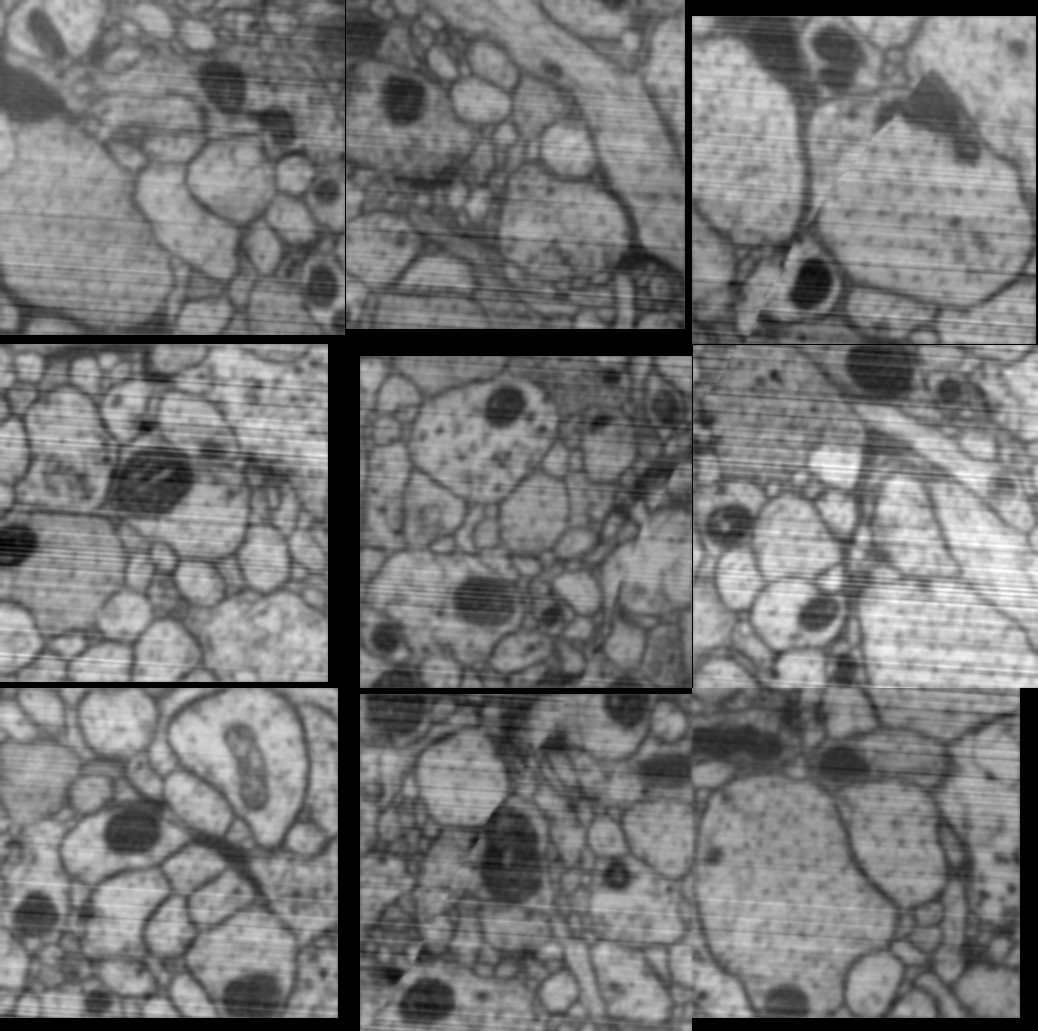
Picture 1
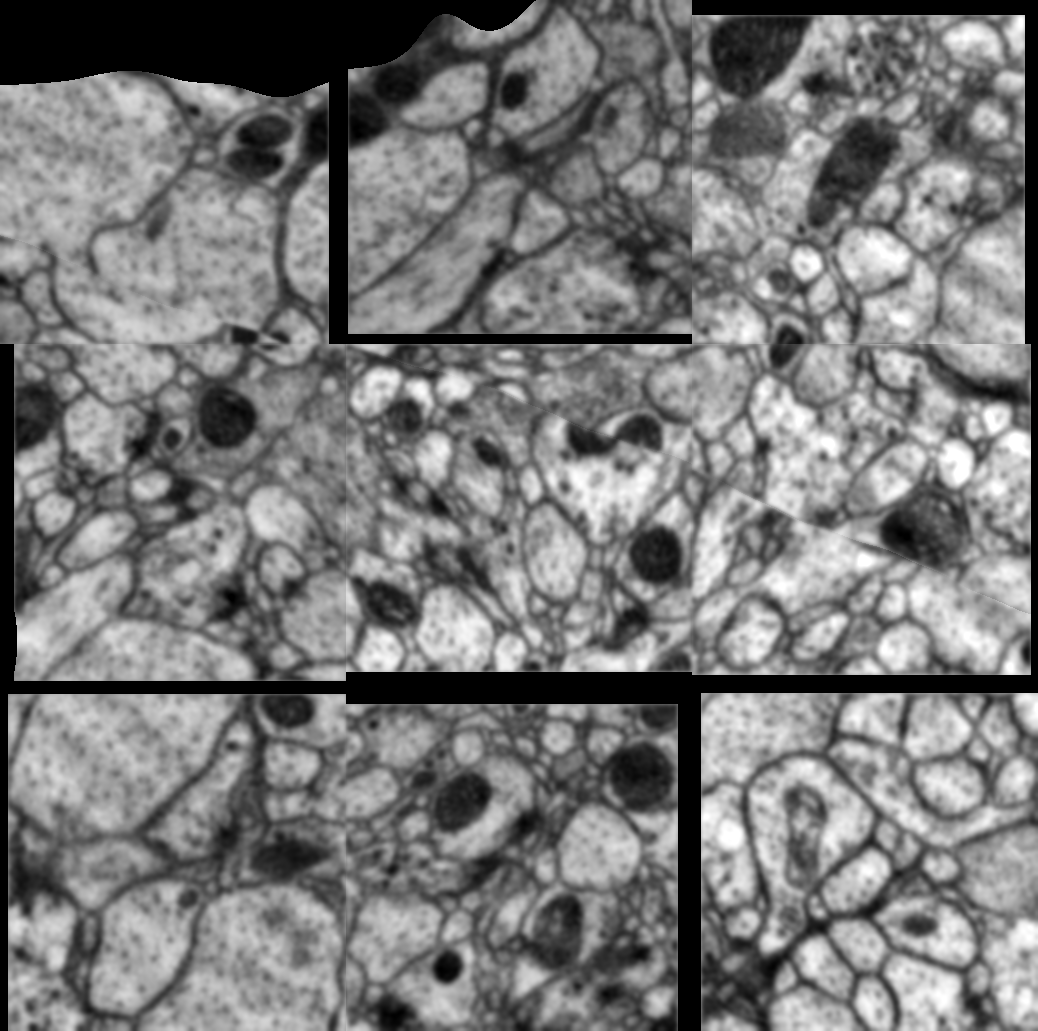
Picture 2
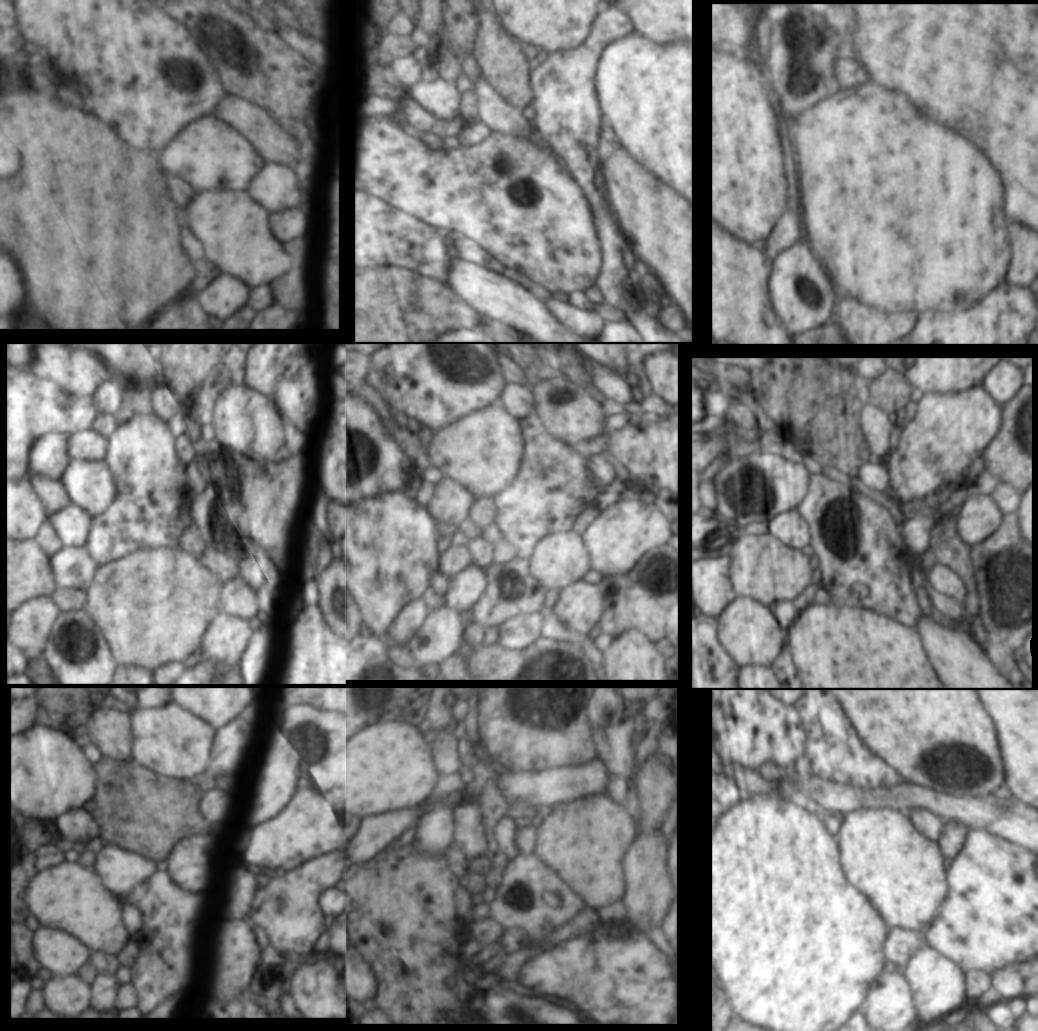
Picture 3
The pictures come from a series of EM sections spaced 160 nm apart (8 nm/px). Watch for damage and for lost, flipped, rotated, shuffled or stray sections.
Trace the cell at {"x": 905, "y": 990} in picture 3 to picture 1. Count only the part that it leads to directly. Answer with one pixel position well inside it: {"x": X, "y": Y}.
{"x": 871, "y": 986}

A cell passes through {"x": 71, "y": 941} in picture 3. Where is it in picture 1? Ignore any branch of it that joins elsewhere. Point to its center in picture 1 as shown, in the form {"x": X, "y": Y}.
{"x": 3, "y": 963}

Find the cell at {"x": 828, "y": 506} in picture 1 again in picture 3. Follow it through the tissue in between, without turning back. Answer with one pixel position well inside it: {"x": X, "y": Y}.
{"x": 789, "y": 528}

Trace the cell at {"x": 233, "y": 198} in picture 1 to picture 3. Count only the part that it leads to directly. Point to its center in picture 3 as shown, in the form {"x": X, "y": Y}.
{"x": 213, "y": 155}

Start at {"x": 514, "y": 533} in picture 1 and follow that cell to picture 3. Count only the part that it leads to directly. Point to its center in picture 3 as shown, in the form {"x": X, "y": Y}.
{"x": 480, "y": 454}

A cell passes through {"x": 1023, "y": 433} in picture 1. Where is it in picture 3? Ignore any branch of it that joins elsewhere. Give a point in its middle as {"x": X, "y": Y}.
{"x": 943, "y": 443}

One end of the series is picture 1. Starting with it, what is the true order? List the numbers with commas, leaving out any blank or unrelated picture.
1, 2, 3

